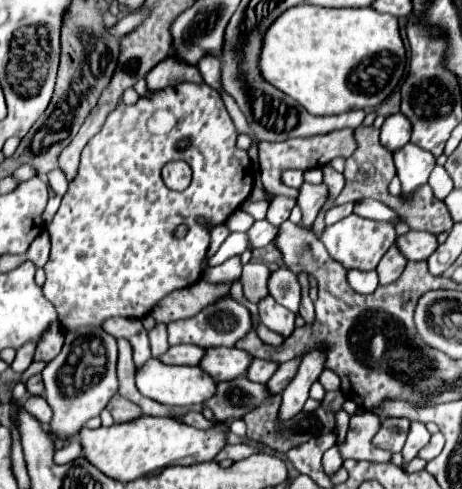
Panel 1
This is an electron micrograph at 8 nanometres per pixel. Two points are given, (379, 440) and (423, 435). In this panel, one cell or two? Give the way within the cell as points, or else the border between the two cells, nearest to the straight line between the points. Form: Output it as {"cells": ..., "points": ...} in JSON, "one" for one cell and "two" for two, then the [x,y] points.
{"cells":"two","points":[[401,453],[407,441],[411,420]]}

